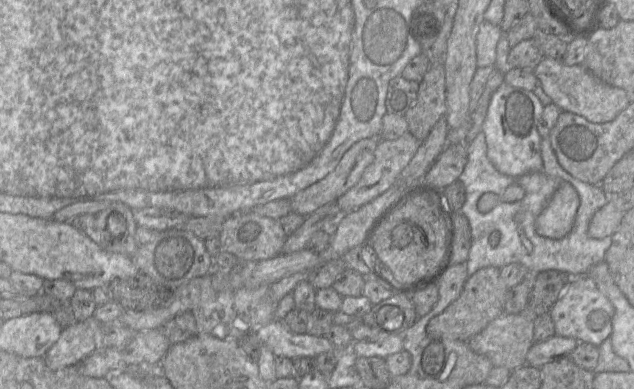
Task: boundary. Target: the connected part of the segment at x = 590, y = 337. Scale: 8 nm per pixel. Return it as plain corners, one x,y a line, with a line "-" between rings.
588,276
572,277
549,314
554,322
555,335
573,338
579,343
599,347
612,333
612,318
615,309
609,299

